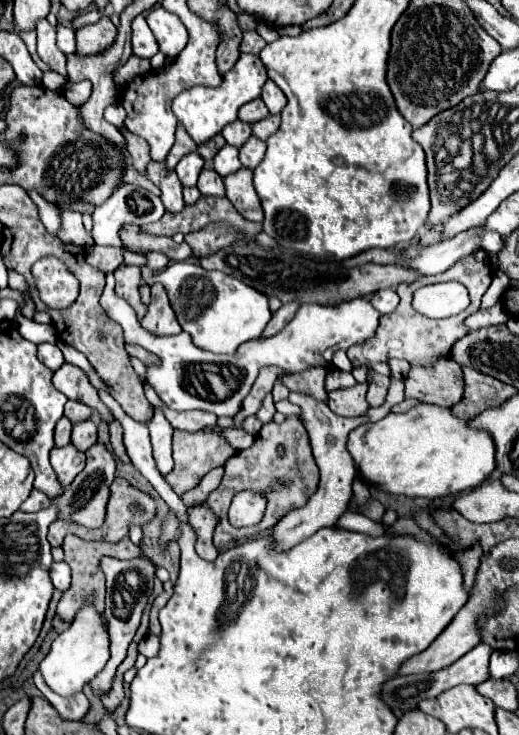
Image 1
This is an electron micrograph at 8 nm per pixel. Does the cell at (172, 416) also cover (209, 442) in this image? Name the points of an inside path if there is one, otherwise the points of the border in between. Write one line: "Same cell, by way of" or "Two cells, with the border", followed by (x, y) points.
Two cells, with the border (174, 429), (189, 431), (192, 435), (194, 433), (197, 433), (198, 431), (208, 430)

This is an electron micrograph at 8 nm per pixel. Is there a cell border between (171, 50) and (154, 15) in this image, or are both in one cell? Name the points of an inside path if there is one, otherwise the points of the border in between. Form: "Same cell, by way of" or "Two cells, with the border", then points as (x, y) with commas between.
Same cell, by way of (174, 25)

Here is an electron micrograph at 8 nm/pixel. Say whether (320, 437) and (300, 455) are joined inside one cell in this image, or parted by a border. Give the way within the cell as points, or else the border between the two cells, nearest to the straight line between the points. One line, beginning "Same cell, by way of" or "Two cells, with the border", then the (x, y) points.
Two cells, with the border (269, 529), (275, 526), (289, 512), (305, 506), (309, 498), (318, 490), (318, 481), (320, 481), (318, 466), (313, 458), (308, 432), (300, 416)

